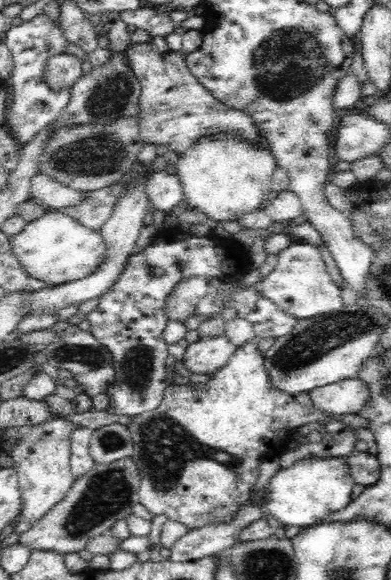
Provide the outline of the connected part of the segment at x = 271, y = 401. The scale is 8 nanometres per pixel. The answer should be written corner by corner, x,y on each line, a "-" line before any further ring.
256,338
249,340
249,344
237,348
230,362
211,374
207,382
171,384
155,410
131,418
127,427
134,440
131,457
140,474
138,497
151,515
163,514
168,520
181,522
189,530
207,524
229,524
229,520
233,520
239,508
249,500
257,482
259,464
286,450
299,426
333,420
335,414
313,406
308,392
289,397
272,386
269,370
265,369
265,353
257,349
258,341

